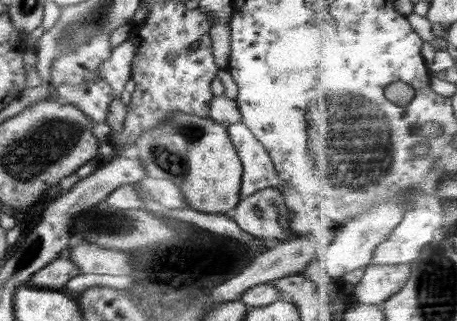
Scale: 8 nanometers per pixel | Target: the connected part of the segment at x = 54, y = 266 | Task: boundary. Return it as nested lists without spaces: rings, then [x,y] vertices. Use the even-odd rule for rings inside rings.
[[[58,257],[34,272],[28,284],[42,289],[59,290],[77,274],[80,274],[80,267],[74,261]]]

